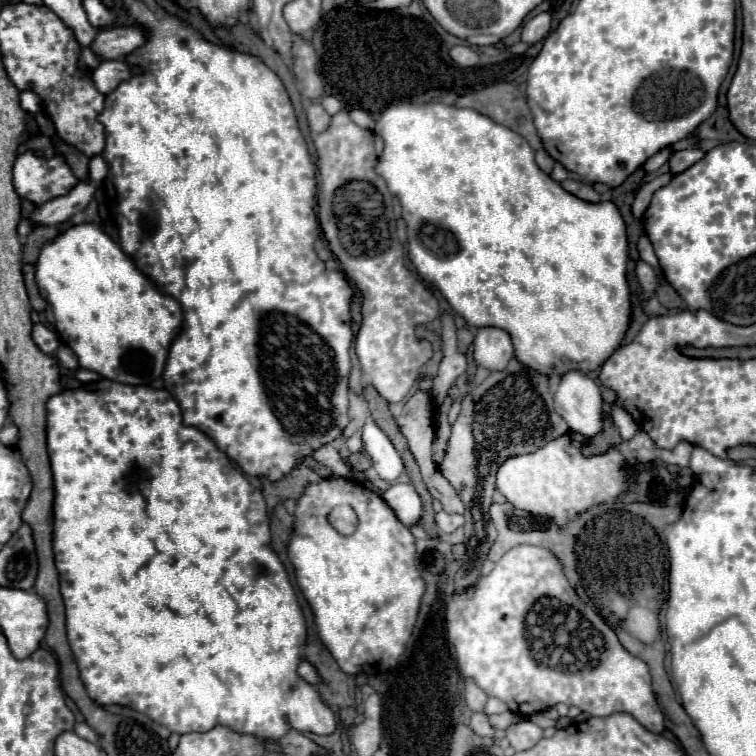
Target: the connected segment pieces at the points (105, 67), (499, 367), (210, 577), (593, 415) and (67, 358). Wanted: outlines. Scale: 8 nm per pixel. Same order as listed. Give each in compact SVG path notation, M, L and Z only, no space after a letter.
M102 61L92 71L92 81L96 89L104 95L108 95L112 89L116 89L122 81L128 81L132 77L132 65L126 61Z
M482 327L474 339L474 363L488 371L504 371L514 357L510 335L496 327Z
M98 379L94 383L88 383L84 387L78 389L66 389L54 397L48 399L48 455L50 455L50 467L52 467L52 477L54 477L54 531L52 531L52 543L54 543L54 561L56 561L56 569L60 573L60 593L64 599L64 607L66 607L66 629L68 629L68 641L72 647L72 653L76 657L78 669L80 669L80 677L88 689L88 695L100 703L100 705L124 705L130 707L134 711L140 711L144 715L148 715L152 721L168 727L170 731L182 735L182 733L190 733L190 731L208 731L214 725L228 725L240 733L254 733L262 739L274 741L278 737L282 737L288 729L298 729L302 733L320 733L320 735L328 735L336 729L336 719L334 713L320 701L320 695L314 687L310 687L308 683L304 683L298 675L296 675L296 665L302 659L302 651L304 651L304 641L306 641L306 623L304 623L304 615L302 609L296 601L296 593L292 589L292 583L288 579L288 573L282 565L282 561L278 559L278 555L270 549L270 529L268 529L268 515L266 515L266 501L260 489L256 489L254 485L250 485L250 481L244 477L244 473L240 469L234 467L234 463L216 449L214 441L210 437L206 437L202 431L198 431L196 427L188 427L182 423L182 413L178 403L172 399L172 395L166 389L152 389L152 387L132 387L132 385L124 385L124 383L116 383L116 381L108 381L108 379Z
M578 371L562 377L556 391L556 411L566 419L570 431L592 439L604 429L604 399L600 387Z
M60 345L60 347L56 349L56 359L58 359L66 369L76 369L76 367L78 367L76 355L72 353L72 349L68 349L68 345Z

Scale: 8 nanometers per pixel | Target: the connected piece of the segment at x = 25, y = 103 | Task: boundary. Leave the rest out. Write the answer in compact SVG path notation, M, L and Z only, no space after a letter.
M22 91L20 93L20 103L22 103L22 107L27 113L33 115L41 111L43 107L40 97L32 91Z

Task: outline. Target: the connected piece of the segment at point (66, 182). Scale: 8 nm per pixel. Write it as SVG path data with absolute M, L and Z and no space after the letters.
M24 153L14 163L14 189L22 199L42 205L54 197L66 195L78 179L62 157L40 159L34 153Z

